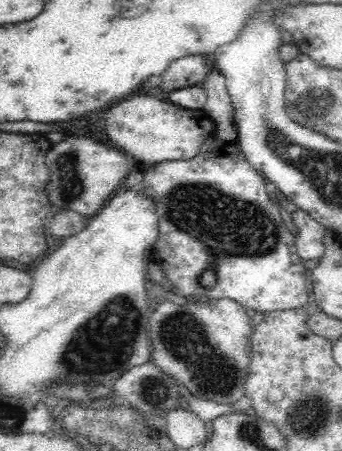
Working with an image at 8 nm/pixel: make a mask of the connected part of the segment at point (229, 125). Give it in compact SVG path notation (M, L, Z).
M218 71L206 77L201 87L207 95L206 105L201 114L207 114L214 123L214 135L223 143L238 143L235 114L226 79Z

